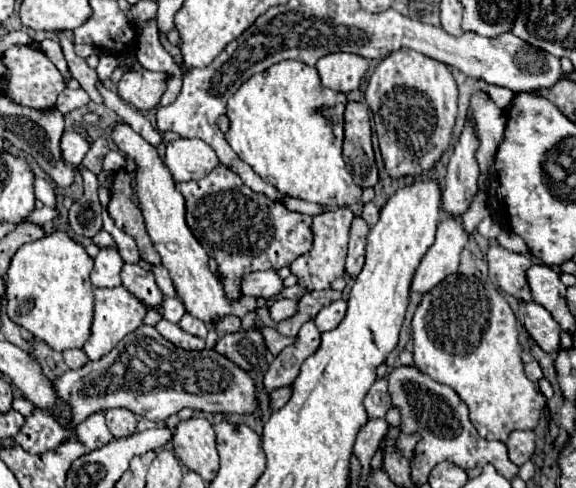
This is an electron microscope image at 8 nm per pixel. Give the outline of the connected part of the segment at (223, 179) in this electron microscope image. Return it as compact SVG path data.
M223 164L215 166L213 172L201 180L177 184L177 190L185 198L191 232L219 266L219 278L229 300L241 298L241 282L247 274L259 270L277 272L283 266L291 266L293 260L313 246L311 216L291 212L283 204L269 202L263 194L255 194Z

